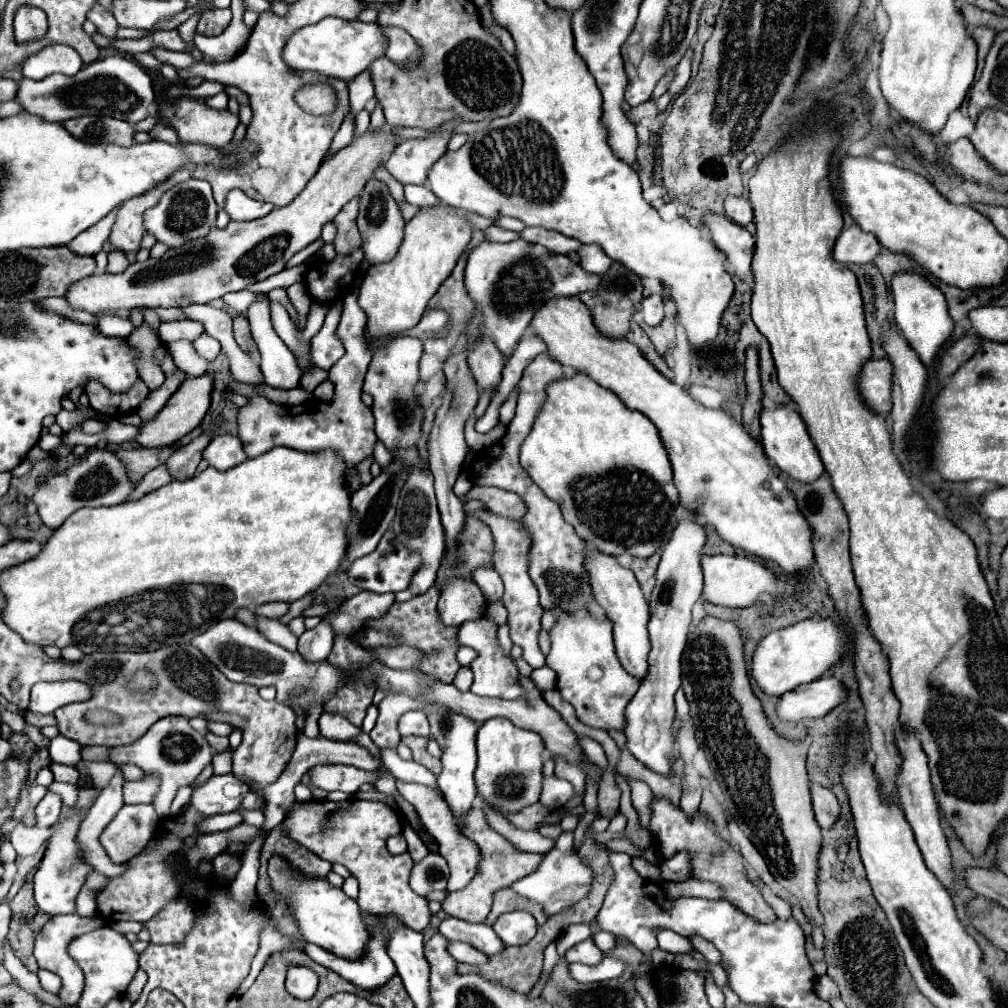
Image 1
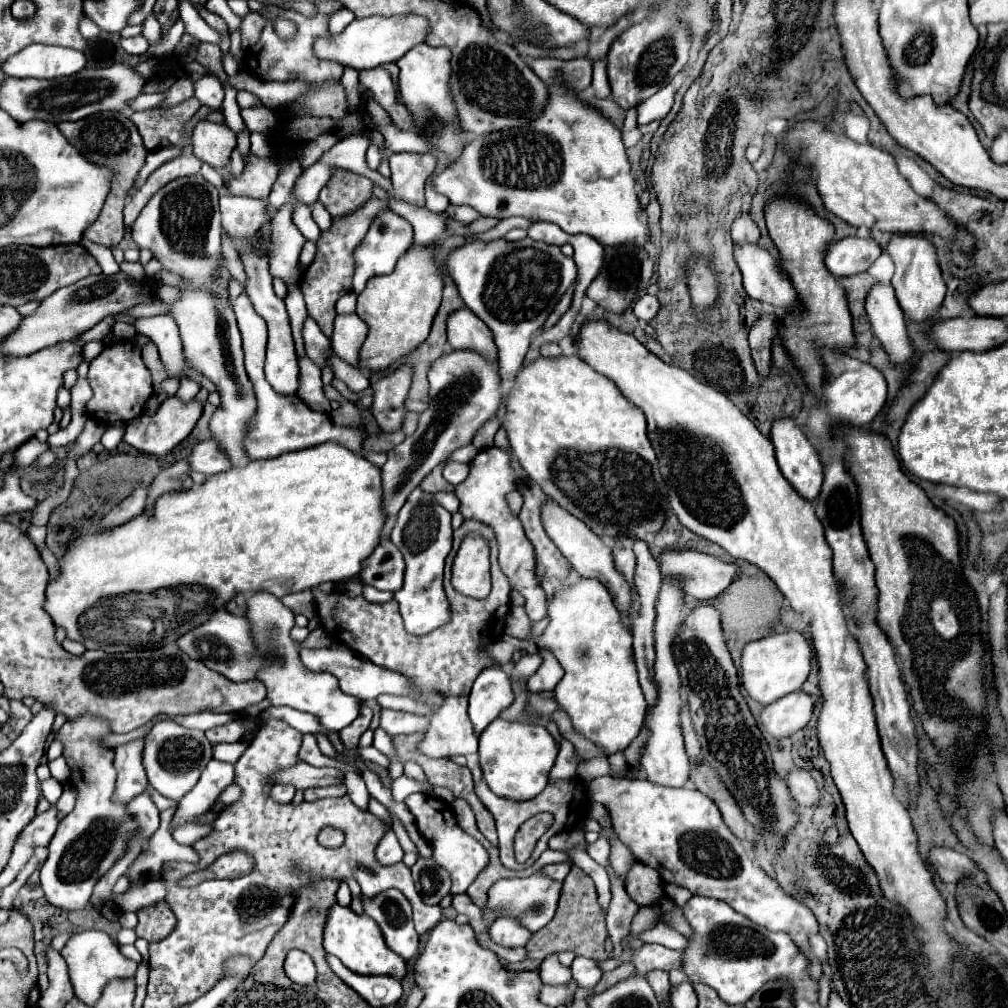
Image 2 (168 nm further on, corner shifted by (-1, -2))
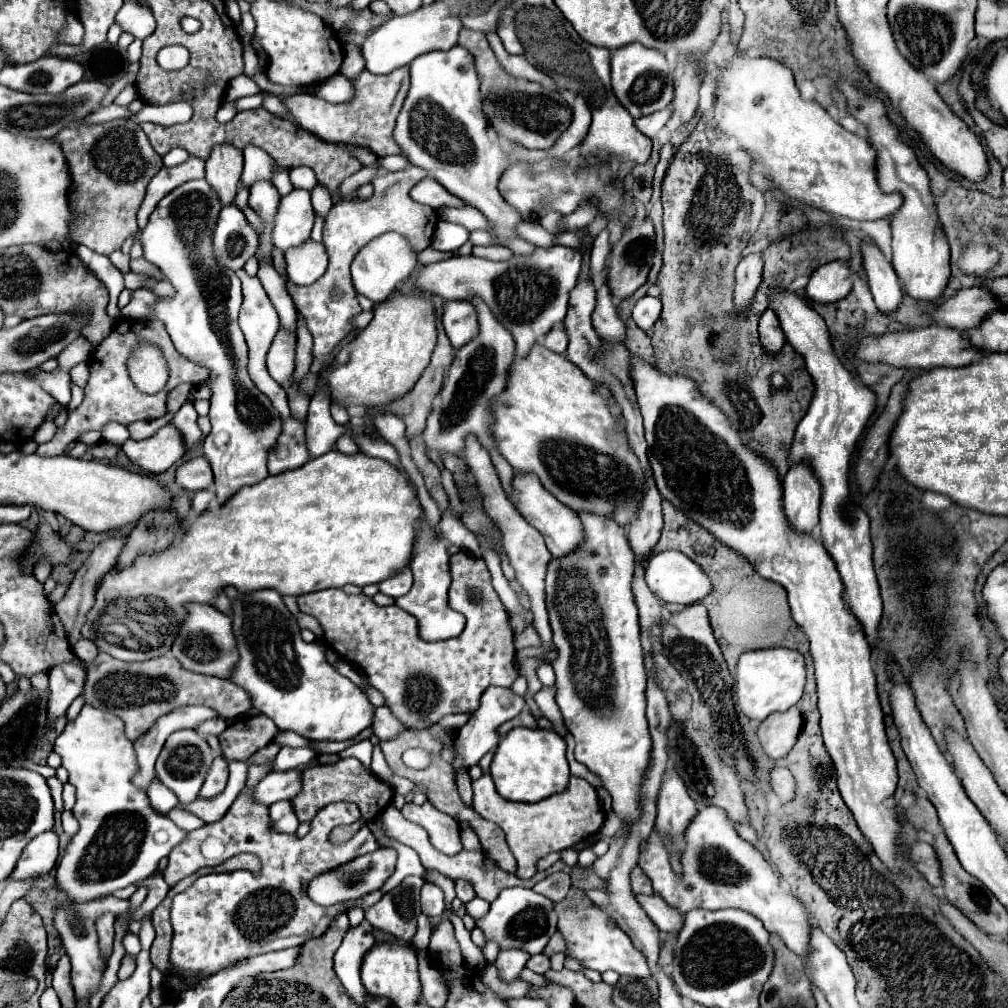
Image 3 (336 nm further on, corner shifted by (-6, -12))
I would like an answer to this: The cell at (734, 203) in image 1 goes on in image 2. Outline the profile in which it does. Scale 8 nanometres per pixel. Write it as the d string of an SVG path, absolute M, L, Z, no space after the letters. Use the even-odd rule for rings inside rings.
M739 216L733 222L733 226L731 226L731 236L733 236L733 242L737 246L757 244L757 240L759 240L759 228L757 228L757 224L749 216Z

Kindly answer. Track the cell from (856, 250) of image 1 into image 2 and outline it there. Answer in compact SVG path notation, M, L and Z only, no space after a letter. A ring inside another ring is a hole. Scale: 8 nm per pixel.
M843 238L831 244L825 252L827 270L837 276L853 276L865 272L881 254L881 248L871 238Z

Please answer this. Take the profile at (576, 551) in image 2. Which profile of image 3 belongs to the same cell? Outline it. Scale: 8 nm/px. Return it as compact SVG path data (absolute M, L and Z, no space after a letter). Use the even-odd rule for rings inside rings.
M524 472L520 476L514 476L512 488L514 488L512 500L518 508L518 512L524 516L524 520L528 524L532 524L544 536L546 548L550 550L550 554L554 558L574 554L584 546L586 534L584 534L584 528L582 528L578 514L570 512L570 508L566 508L564 504L558 504L558 500L554 500L554 496L550 496L550 492L546 492L542 488L542 484L538 484L538 480L534 480L534 476L526 476Z

